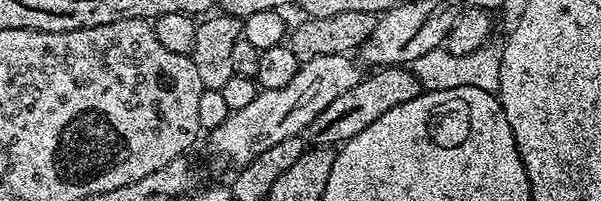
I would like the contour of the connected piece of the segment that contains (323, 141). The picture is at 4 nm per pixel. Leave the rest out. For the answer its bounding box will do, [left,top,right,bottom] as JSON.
[306,66,421,146]

